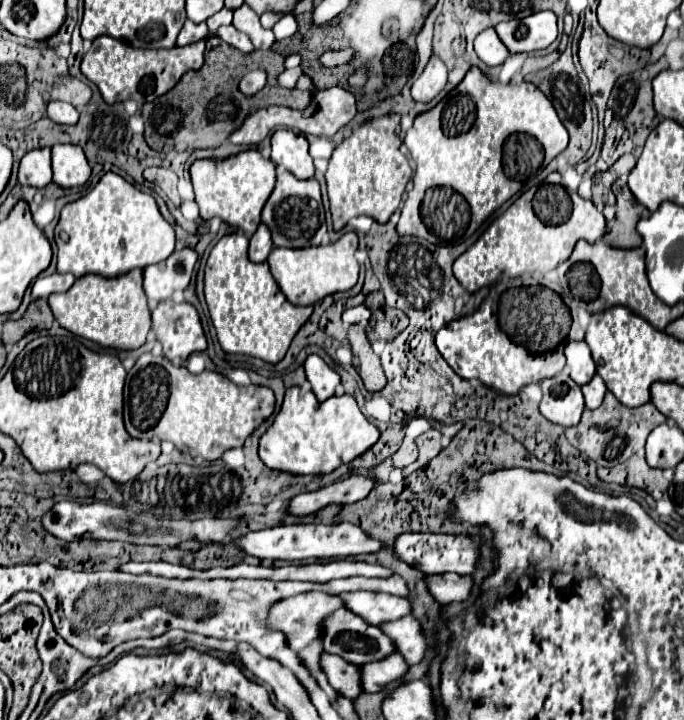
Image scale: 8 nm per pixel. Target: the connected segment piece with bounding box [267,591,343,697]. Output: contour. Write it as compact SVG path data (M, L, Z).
M309 591L309 593L299 593L299 595L285 597L285 599L277 601L275 605L269 607L269 617L267 617L267 627L275 629L275 631L281 631L285 635L287 645L291 647L291 651L297 653L299 661L303 661L303 665L315 677L317 685L329 697L333 697L337 693L327 685L327 679L323 677L323 671L319 669L319 653L323 651L323 645L321 645L321 621L323 621L323 617L327 617L329 613L333 613L339 607L343 607L343 601L339 597L319 593L319 591Z

